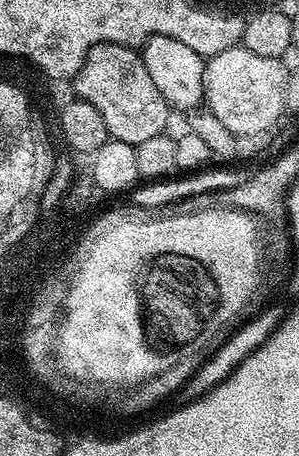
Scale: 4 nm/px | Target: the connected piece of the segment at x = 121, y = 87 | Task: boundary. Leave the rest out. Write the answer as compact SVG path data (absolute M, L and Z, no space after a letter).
M125 44L92 46L72 79L75 97L92 102L92 106L100 110L104 126L108 126L113 139L137 146L167 131L166 123L170 120L172 109L164 94L156 90L148 74L148 66L144 66L141 55L133 47Z

